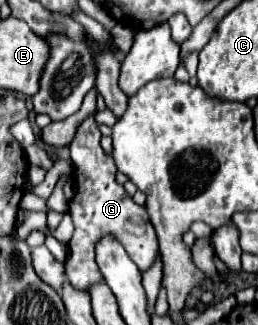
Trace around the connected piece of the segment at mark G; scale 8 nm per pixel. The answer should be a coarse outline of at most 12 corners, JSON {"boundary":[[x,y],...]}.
{"boundary":[[92,114],[70,142],[76,194],[66,276],[102,282],[94,258],[110,234],[146,272],[158,254],[144,206],[116,182]]}

